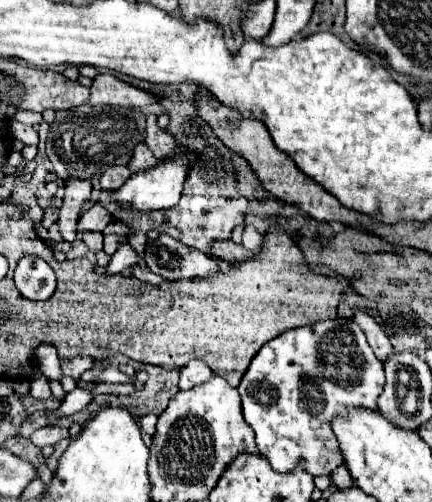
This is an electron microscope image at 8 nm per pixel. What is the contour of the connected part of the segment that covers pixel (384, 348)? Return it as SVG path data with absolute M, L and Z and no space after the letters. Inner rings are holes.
M362 310L356 312L354 322L358 322L360 328L364 330L366 338L368 338L368 344L372 346L376 358L378 358L380 362L386 362L386 360L394 354L394 348L392 348L388 336L384 334L384 330L380 328L380 324L378 324L370 314L366 314L366 312L362 312Z

